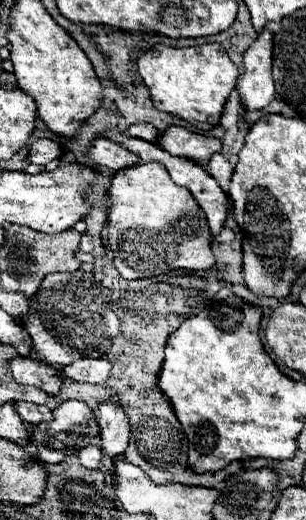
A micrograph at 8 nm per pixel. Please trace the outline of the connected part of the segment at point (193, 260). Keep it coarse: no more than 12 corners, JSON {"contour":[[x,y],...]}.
{"contour":[[161,163],[117,171],[107,243],[125,279],[215,267]]}

